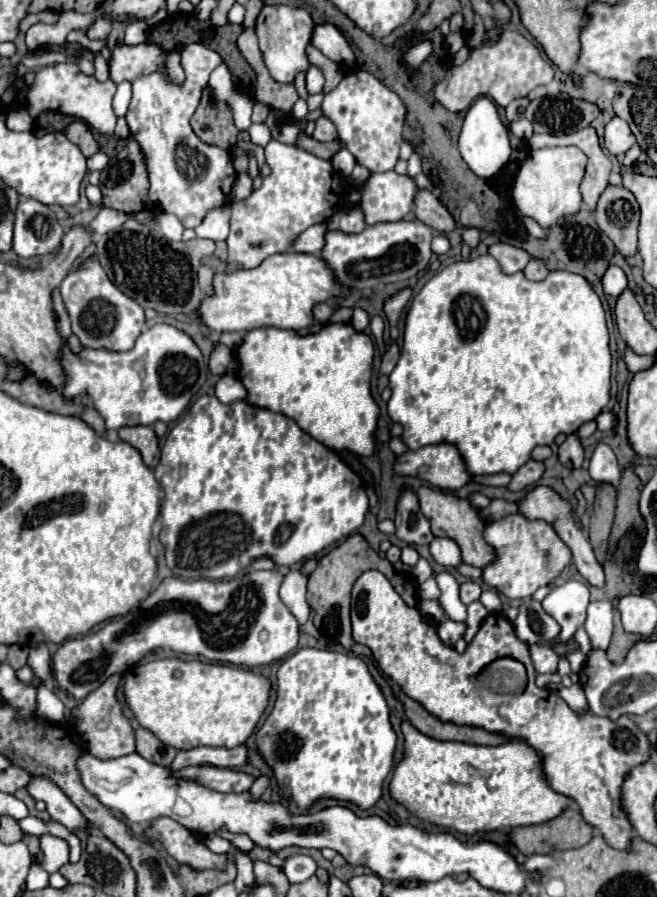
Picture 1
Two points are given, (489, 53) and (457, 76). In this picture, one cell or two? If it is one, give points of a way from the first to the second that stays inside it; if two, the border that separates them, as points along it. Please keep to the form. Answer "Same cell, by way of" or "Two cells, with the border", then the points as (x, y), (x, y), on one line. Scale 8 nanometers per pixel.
Same cell, by way of (474, 65)

